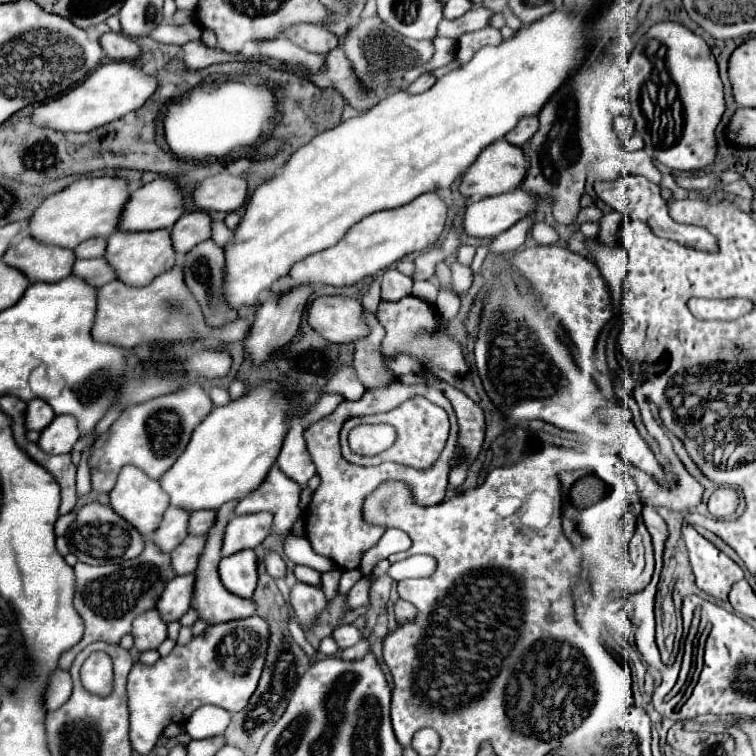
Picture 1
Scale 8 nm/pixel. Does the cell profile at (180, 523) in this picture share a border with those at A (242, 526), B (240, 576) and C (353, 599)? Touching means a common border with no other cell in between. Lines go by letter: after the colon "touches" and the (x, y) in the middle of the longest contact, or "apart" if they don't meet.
A: apart
B: apart
C: apart

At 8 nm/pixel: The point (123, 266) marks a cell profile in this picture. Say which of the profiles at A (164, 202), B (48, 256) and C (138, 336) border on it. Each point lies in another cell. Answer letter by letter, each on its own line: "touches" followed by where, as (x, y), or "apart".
A: touches (144, 230)
B: apart
C: touches (149, 283)

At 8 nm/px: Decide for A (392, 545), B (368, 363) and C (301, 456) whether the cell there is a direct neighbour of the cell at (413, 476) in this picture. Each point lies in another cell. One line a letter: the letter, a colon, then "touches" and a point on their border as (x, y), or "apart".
A: touches (370, 548)
B: touches (382, 387)
C: touches (308, 450)

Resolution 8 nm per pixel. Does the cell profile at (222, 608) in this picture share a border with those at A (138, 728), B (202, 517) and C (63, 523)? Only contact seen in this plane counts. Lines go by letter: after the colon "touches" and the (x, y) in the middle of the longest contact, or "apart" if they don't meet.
A: touches (232, 619)
B: touches (214, 522)
C: apart

